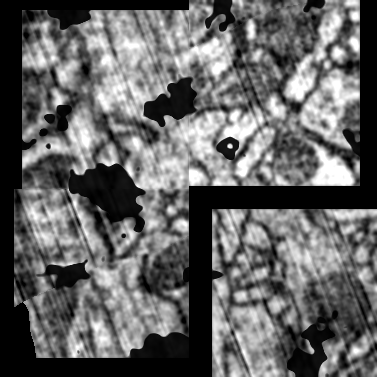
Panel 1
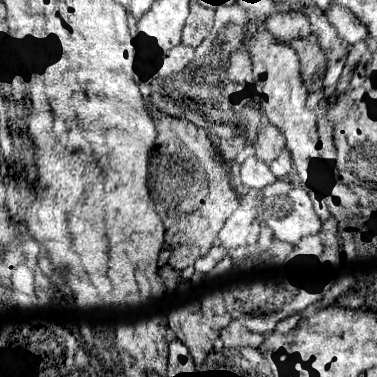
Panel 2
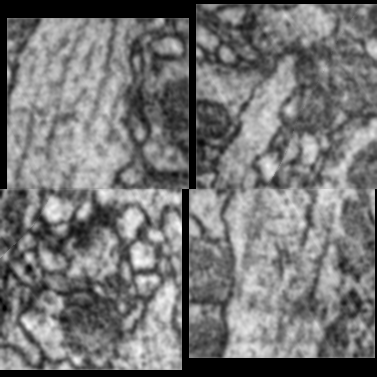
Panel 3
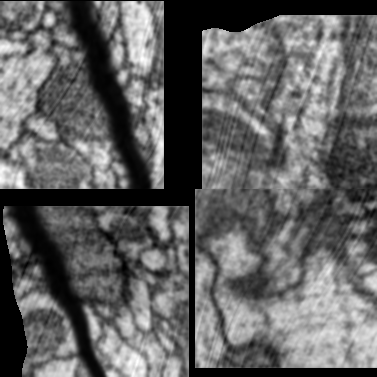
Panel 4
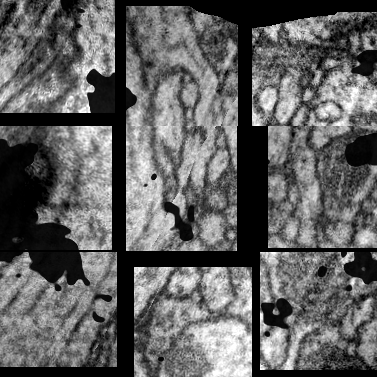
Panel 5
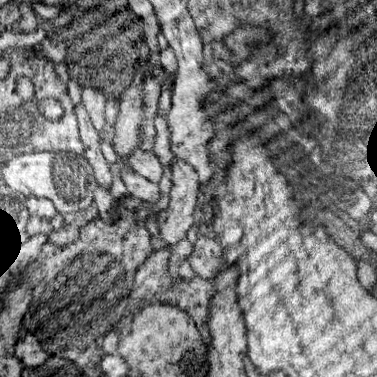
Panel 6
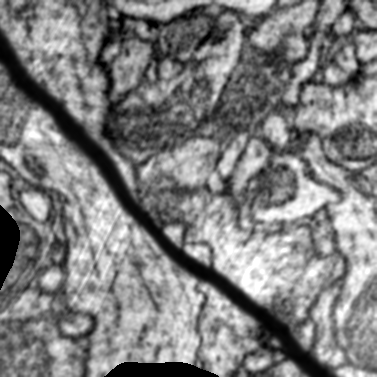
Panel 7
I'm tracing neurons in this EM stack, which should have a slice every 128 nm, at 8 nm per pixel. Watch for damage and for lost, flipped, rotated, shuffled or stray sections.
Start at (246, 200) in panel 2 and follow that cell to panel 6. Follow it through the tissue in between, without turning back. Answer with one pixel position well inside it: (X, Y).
(178, 217)

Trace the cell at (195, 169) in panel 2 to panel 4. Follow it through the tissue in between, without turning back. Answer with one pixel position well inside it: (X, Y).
(91, 105)

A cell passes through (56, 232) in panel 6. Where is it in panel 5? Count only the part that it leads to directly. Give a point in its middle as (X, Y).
(340, 234)

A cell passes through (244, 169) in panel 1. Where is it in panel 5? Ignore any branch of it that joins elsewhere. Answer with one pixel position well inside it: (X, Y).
(217, 199)

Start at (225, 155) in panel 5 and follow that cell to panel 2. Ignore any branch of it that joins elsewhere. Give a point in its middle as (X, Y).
(255, 174)

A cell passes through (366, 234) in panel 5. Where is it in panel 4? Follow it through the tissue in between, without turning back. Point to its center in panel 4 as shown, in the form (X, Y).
(0, 46)

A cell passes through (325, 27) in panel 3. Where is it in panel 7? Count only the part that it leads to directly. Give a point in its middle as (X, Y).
(286, 28)

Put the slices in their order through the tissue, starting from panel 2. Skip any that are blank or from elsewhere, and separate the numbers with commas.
2, 3, 7, 1, 4, 6, 5

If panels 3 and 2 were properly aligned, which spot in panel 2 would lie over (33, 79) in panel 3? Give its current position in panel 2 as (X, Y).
(152, 264)

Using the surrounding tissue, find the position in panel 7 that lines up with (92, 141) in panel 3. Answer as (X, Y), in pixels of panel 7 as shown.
(107, 286)

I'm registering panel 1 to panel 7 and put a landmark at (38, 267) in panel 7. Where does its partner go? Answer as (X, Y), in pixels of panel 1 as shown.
(55, 94)

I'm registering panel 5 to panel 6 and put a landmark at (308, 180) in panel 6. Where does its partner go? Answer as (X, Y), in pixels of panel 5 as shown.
(42, 198)

